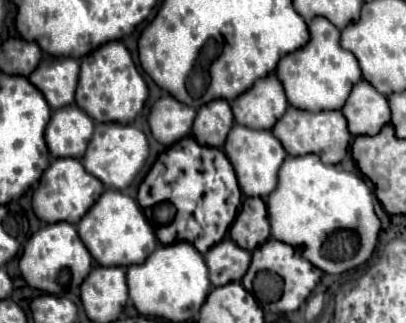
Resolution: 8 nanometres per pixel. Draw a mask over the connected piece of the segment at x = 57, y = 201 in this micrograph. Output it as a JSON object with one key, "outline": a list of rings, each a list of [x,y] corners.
{"outline":[[[71,157],[55,159],[41,175],[39,185],[33,193],[33,211],[45,223],[57,223],[57,221],[77,223],[103,191],[105,187],[101,185],[101,181],[97,181],[97,177],[87,173],[81,161],[71,159]]]}

